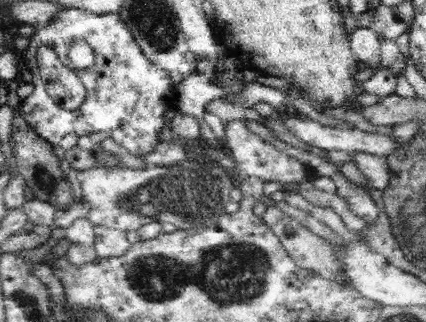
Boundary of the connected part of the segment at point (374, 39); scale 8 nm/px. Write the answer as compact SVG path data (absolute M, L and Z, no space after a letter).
M360 27L349 35L351 50L363 69L372 69L374 74L384 69L380 54L381 37L370 28Z

